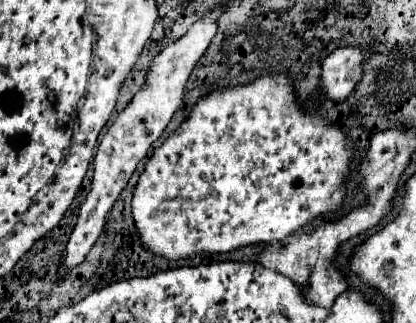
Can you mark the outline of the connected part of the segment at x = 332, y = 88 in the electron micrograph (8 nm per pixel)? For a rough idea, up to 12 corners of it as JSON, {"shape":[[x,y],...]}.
{"shape":[[334,50],[322,64],[322,94],[346,100],[362,80],[364,54]]}

